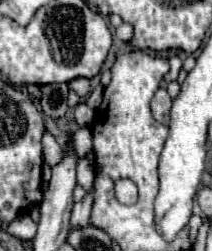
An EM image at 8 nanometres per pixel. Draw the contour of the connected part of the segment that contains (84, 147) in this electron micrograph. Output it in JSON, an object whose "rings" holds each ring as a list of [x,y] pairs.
{"rings":[[[81,127],[75,135],[73,135],[73,147],[75,147],[75,153],[79,159],[83,159],[91,149],[93,149],[93,139],[91,139],[91,129],[87,127]]]}

